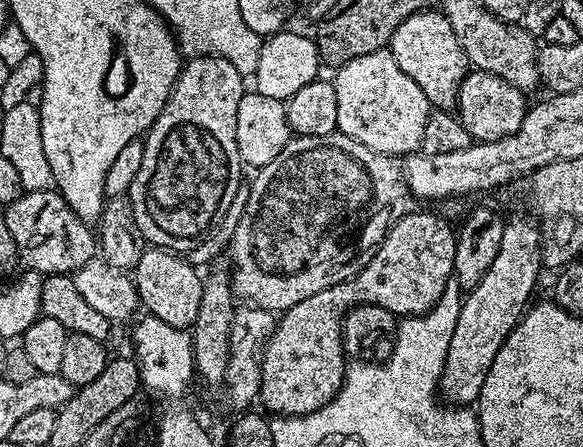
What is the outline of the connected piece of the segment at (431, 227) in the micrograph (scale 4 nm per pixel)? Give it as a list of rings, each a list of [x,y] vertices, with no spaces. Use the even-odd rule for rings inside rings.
[[[407,212],[401,220],[391,225],[384,241],[376,248],[376,253],[361,272],[352,279],[322,289],[310,298],[288,308],[278,320],[278,327],[262,352],[260,362],[259,403],[269,408],[269,413],[282,416],[305,416],[322,406],[326,406],[340,393],[344,385],[346,353],[344,351],[344,315],[360,304],[377,304],[393,312],[397,318],[420,316],[430,311],[442,298],[446,286],[453,279],[454,250],[456,232],[440,216],[432,212]]]

